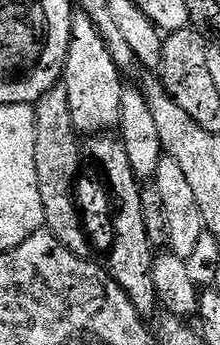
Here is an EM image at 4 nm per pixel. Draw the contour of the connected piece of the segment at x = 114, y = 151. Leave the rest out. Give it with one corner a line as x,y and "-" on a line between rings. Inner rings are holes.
108,133
88,138
83,149
93,149
93,153
101,157
101,163
106,166
106,172
109,173
114,190
118,193
117,233
121,233
121,237
117,237
117,253
113,254
113,266
108,269
109,273
127,292
132,305
142,316
154,316
159,307
153,277
155,251
147,237
141,193
143,187
140,178
134,173
126,145
118,136

